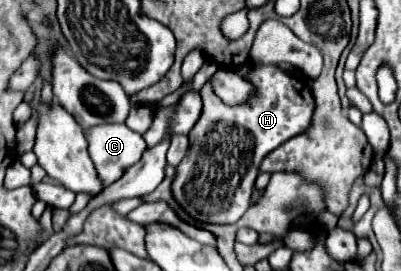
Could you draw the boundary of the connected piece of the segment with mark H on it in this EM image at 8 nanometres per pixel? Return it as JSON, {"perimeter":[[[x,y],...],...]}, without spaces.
{"perimeter":[[[256,66],[248,80],[260,92],[244,106],[226,106],[206,82],[200,90],[204,110],[190,132],[190,148],[176,168],[172,194],[198,222],[232,224],[250,208],[250,194],[262,158],[286,140],[310,128],[314,96],[308,84],[286,74],[278,66]]]}

